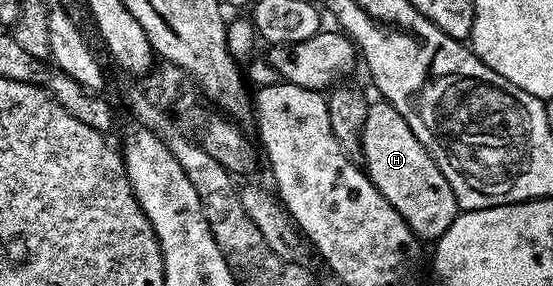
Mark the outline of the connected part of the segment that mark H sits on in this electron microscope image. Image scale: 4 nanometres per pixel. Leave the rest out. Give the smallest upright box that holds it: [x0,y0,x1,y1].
[362,102,459,242]

